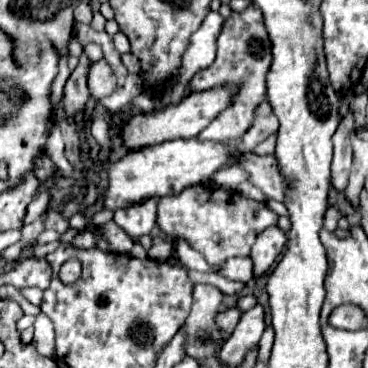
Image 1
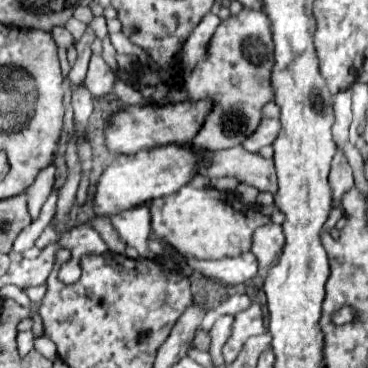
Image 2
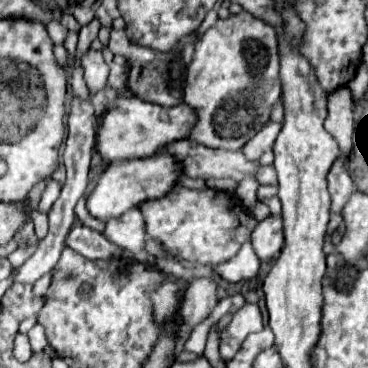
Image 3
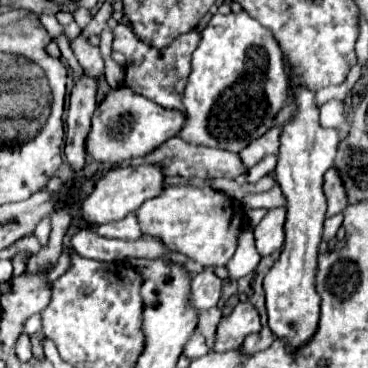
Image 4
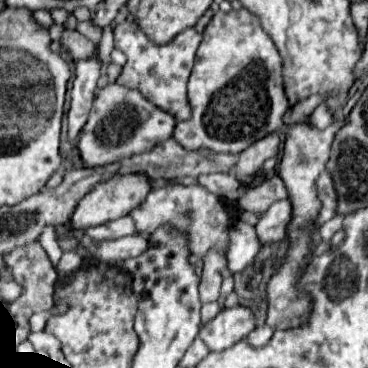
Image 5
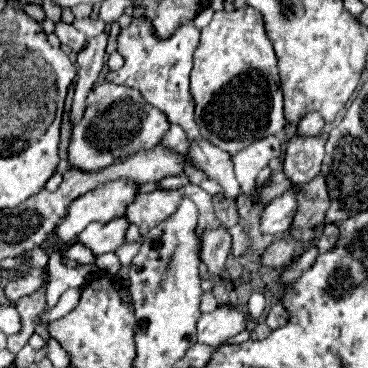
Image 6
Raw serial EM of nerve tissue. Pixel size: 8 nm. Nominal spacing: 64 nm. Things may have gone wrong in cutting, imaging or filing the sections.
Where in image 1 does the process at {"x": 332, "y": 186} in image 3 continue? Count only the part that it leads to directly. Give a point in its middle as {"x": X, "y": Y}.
{"x": 342, "y": 162}

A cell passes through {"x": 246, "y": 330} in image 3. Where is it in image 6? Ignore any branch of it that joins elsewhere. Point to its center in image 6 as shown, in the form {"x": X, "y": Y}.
{"x": 214, "y": 329}

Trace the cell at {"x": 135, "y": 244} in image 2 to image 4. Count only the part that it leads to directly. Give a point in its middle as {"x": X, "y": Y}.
{"x": 128, "y": 230}

